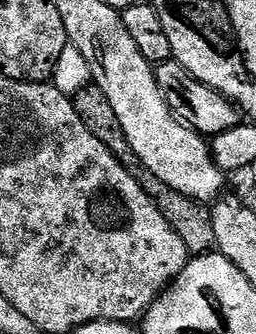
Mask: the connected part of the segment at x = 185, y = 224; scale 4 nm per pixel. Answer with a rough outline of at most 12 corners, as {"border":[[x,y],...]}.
{"border":[[91,82],[72,99],[84,126],[133,170],[192,254],[215,247],[210,208],[139,166],[108,94]]}

